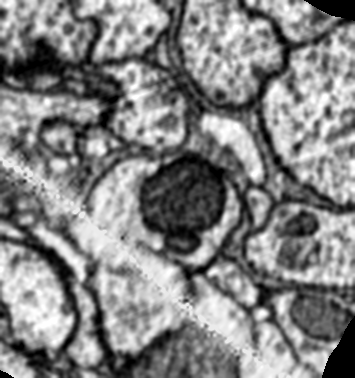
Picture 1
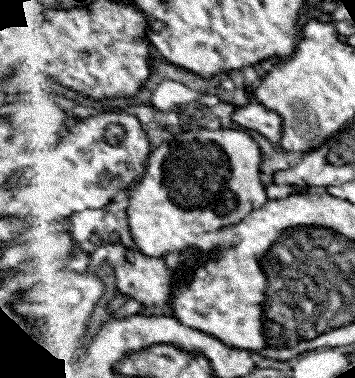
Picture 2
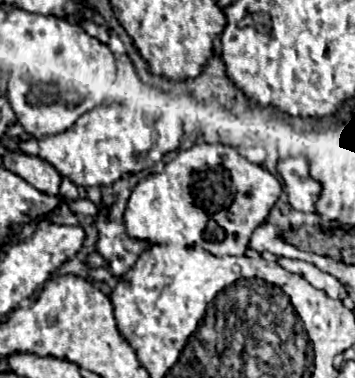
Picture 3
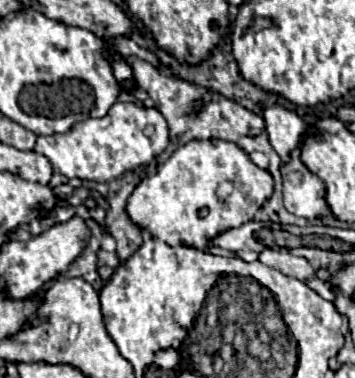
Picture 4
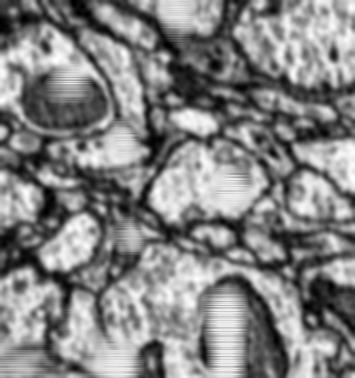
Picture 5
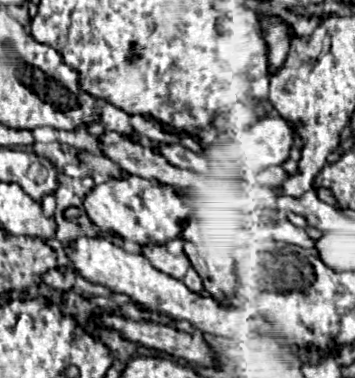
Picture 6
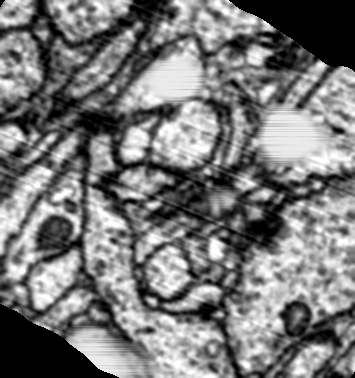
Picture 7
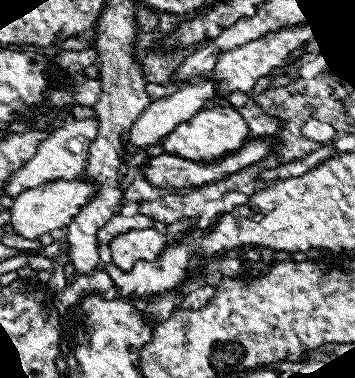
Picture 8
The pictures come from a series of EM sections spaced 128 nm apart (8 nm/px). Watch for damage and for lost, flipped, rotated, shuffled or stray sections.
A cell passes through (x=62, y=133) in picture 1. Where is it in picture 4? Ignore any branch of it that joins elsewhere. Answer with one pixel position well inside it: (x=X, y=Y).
(x=33, y=168)

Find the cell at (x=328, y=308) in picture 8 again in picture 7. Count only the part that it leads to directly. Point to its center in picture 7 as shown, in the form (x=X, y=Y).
(x=316, y=257)

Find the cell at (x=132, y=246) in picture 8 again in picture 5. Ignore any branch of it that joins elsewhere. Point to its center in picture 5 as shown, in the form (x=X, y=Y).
(x=73, y=245)

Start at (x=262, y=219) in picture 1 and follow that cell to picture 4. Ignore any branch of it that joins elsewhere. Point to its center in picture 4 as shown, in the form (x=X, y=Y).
(x=305, y=196)

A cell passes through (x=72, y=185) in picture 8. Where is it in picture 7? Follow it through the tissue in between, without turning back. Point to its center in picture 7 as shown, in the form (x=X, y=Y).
(x=49, y=281)

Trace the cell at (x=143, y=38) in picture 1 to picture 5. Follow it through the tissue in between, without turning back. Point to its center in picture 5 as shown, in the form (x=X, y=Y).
(x=32, y=68)

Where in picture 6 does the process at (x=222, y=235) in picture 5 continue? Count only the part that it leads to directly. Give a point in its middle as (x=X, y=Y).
(x=179, y=157)

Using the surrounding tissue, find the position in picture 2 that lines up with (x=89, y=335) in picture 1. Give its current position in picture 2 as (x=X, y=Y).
(x=236, y=342)

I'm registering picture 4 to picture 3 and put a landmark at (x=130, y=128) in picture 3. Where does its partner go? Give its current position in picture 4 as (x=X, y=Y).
(x=122, y=128)

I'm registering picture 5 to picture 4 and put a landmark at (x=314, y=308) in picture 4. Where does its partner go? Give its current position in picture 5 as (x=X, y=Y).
(x=314, y=308)

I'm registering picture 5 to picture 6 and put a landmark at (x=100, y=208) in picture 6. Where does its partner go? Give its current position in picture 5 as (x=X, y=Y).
(x=255, y=172)

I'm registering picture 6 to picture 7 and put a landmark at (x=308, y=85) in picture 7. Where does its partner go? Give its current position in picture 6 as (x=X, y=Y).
(x=23, y=135)

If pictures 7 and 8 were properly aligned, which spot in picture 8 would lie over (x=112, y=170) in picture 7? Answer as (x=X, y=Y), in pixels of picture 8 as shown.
(x=126, y=145)

